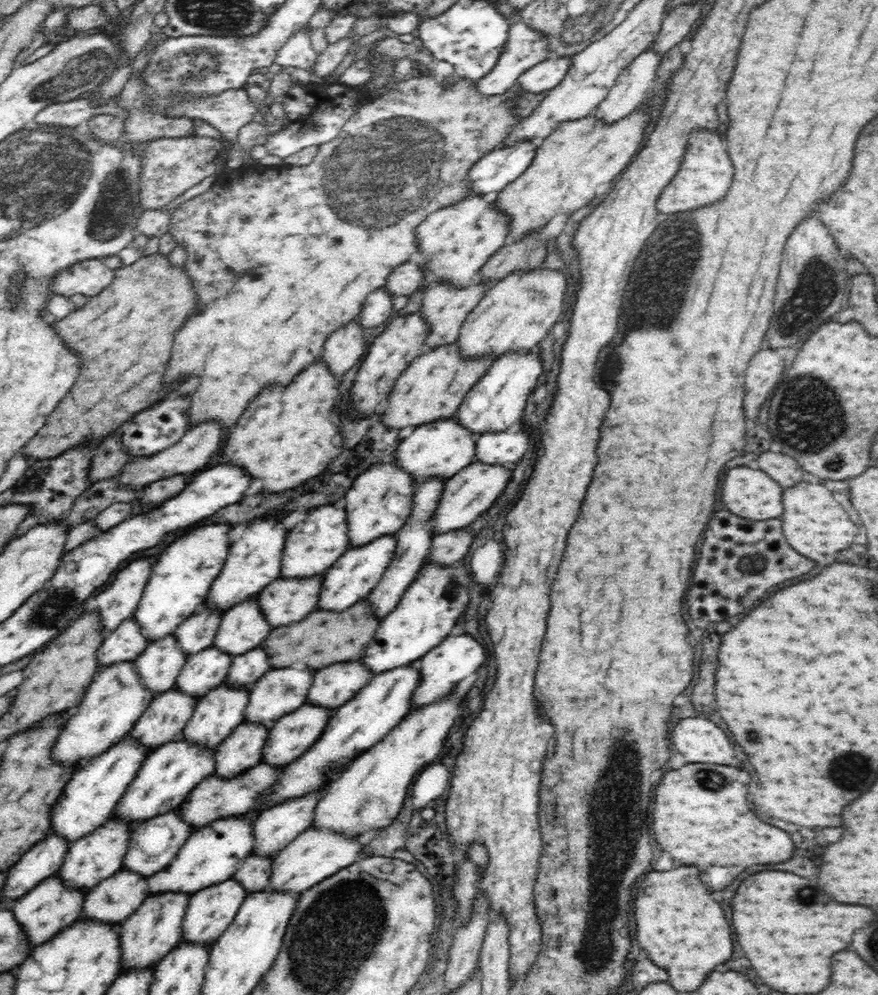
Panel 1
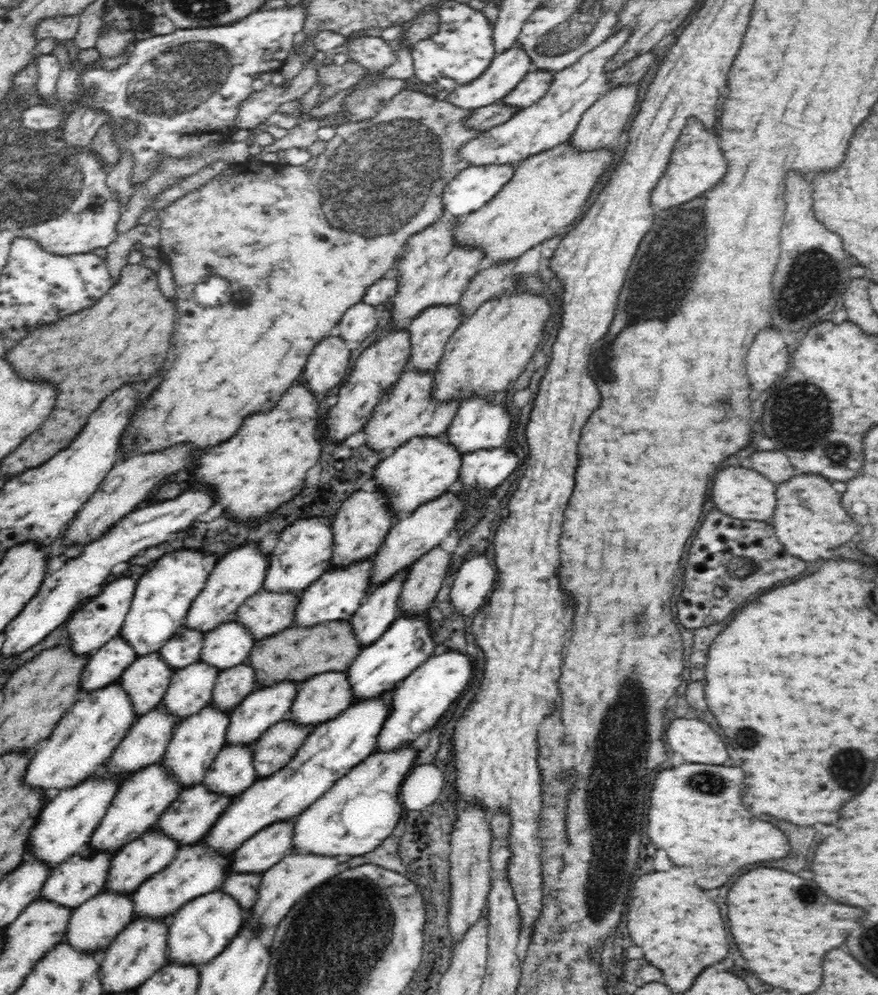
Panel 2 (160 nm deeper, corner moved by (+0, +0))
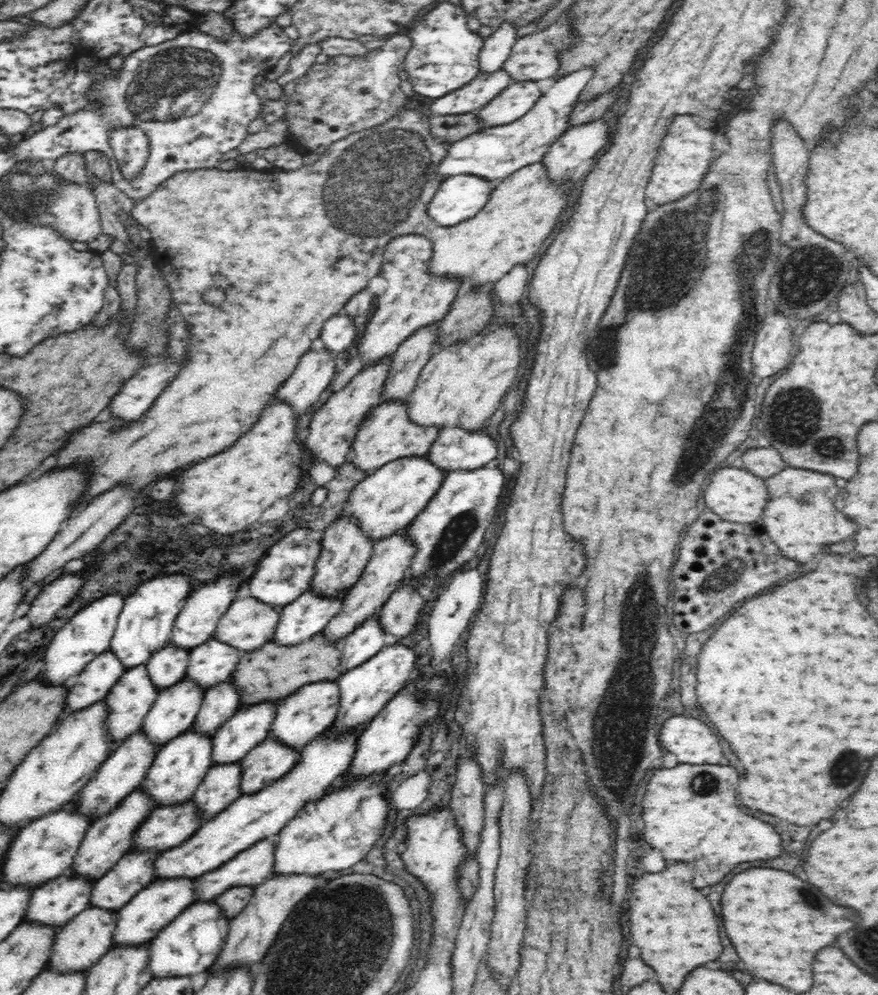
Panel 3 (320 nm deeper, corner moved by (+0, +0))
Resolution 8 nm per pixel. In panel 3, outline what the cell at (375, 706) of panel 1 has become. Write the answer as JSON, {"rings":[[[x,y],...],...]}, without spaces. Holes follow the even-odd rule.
{"rings":[[[362,728],[344,730],[340,734],[318,734],[299,751],[300,759],[282,778],[274,780],[264,790],[256,791],[256,794],[241,794],[220,814],[203,822],[180,846],[162,852],[154,866],[154,876],[197,878],[216,870],[242,850],[250,848],[254,842],[275,837],[306,803],[318,801],[326,796],[332,784],[349,769],[360,732]]]}

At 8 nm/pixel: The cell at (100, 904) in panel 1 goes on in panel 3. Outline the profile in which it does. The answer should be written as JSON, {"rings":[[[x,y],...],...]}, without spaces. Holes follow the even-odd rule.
{"rings":[[[90,905],[58,929],[55,934],[53,953],[50,954],[46,967],[57,970],[62,974],[66,974],[66,972],[87,972],[89,967],[98,962],[112,948],[113,934],[117,922],[117,911],[104,910]]]}

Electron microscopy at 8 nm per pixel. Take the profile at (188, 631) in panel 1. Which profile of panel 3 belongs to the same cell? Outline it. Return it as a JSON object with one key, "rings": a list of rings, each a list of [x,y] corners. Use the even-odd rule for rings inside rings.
{"rings":[[[171,643],[154,652],[146,663],[148,676],[152,684],[160,691],[185,678],[186,669],[190,662],[190,650],[178,648]]]}

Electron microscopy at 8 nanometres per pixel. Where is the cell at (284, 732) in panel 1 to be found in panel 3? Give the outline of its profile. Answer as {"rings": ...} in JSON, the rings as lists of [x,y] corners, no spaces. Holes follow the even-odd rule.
{"rings":[[[269,736],[238,762],[241,766],[241,794],[264,790],[292,770],[299,759],[298,750]]]}

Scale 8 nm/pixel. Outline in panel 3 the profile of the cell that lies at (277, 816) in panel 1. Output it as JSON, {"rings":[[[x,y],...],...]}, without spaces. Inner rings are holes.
{"rings":[[[264,838],[254,842],[250,848],[242,850],[228,862],[221,864],[216,870],[197,877],[196,885],[193,886],[195,892],[195,901],[215,901],[225,890],[234,888],[234,886],[258,886],[273,875],[274,851],[276,840],[273,838]]]}

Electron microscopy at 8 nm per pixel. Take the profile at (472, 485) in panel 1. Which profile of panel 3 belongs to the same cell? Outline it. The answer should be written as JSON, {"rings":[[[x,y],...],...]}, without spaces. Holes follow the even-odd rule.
{"rings":[[[405,527],[404,530],[395,533],[393,536],[373,544],[374,554],[368,561],[361,577],[348,591],[340,612],[332,617],[332,620],[321,632],[328,642],[339,642],[346,638],[364,620],[368,620],[368,617],[374,616],[376,612],[379,612],[382,605],[389,599],[389,596],[402,586],[406,569],[411,565],[411,561],[414,560],[414,554],[416,554],[416,546],[413,543],[414,539],[410,539],[406,535]]]}

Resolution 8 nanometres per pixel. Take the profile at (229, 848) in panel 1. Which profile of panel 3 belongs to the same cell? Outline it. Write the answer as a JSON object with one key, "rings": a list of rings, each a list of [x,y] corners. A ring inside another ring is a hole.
{"rings":[[[197,879],[160,880],[152,882],[150,888],[140,890],[117,911],[118,922],[113,934],[113,946],[140,946],[151,941],[167,924],[170,924],[185,908],[195,902],[193,886]]]}

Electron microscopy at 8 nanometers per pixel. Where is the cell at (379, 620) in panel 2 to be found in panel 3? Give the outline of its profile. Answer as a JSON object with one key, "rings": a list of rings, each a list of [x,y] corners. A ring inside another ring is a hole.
{"rings":[[[376,612],[374,616],[368,617],[368,620],[364,620],[358,628],[354,628],[346,638],[338,642],[337,646],[342,653],[342,674],[352,670],[354,666],[367,662],[378,654],[378,651],[384,650],[386,646],[392,646],[397,641],[394,636],[382,630],[379,612]]]}

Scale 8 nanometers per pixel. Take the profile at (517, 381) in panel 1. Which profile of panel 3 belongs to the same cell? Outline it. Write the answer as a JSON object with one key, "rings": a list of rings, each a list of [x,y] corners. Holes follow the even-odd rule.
{"rings":[[[457,426],[442,428],[427,452],[427,458],[444,472],[474,470],[496,458],[498,445],[485,431],[468,432]]]}

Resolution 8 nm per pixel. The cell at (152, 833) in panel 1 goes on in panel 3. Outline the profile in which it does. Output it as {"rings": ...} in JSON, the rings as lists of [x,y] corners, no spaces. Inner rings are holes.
{"rings":[[[158,852],[126,854],[104,878],[94,882],[90,905],[110,911],[121,909],[140,890],[150,886],[156,858]]]}

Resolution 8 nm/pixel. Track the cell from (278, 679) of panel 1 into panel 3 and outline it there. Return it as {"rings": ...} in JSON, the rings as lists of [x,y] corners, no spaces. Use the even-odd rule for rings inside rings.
{"rings":[[[258,702],[240,707],[212,736],[213,764],[232,764],[242,760],[252,748],[267,739],[275,714],[276,702]]]}

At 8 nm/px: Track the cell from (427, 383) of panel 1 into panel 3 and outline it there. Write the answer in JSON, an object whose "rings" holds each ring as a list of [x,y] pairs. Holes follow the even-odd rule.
{"rings":[[[381,402],[376,405],[366,420],[360,425],[352,443],[354,458],[352,464],[370,474],[386,463],[408,458],[408,456],[426,455],[436,440],[440,428],[437,426],[418,426],[409,419],[407,404],[403,402]]]}

